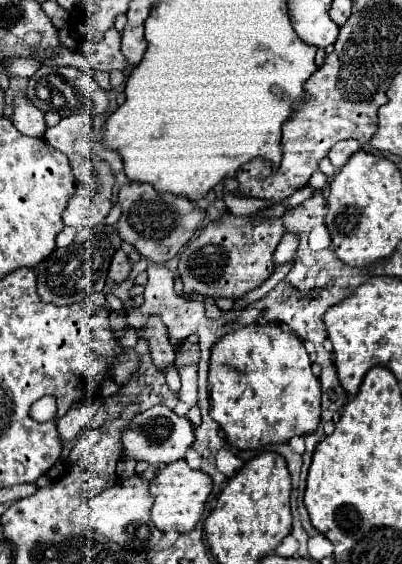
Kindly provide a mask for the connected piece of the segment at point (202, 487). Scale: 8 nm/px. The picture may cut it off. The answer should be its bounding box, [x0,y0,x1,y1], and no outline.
[151,459,213,533]

